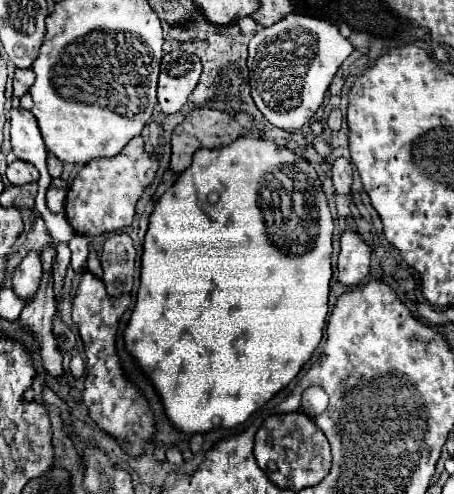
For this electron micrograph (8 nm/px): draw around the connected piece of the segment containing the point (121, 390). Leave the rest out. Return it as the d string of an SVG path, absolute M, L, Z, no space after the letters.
M84 273L80 279L80 287L76 291L72 303L72 321L80 331L86 351L86 389L84 389L84 403L90 409L90 415L98 423L98 427L122 441L126 441L126 449L130 455L142 453L142 445L154 433L154 417L148 409L146 399L138 393L138 389L124 379L124 371L120 367L120 359L116 355L116 329L118 321L130 305L130 295L110 297L102 285L102 281L92 275Z

